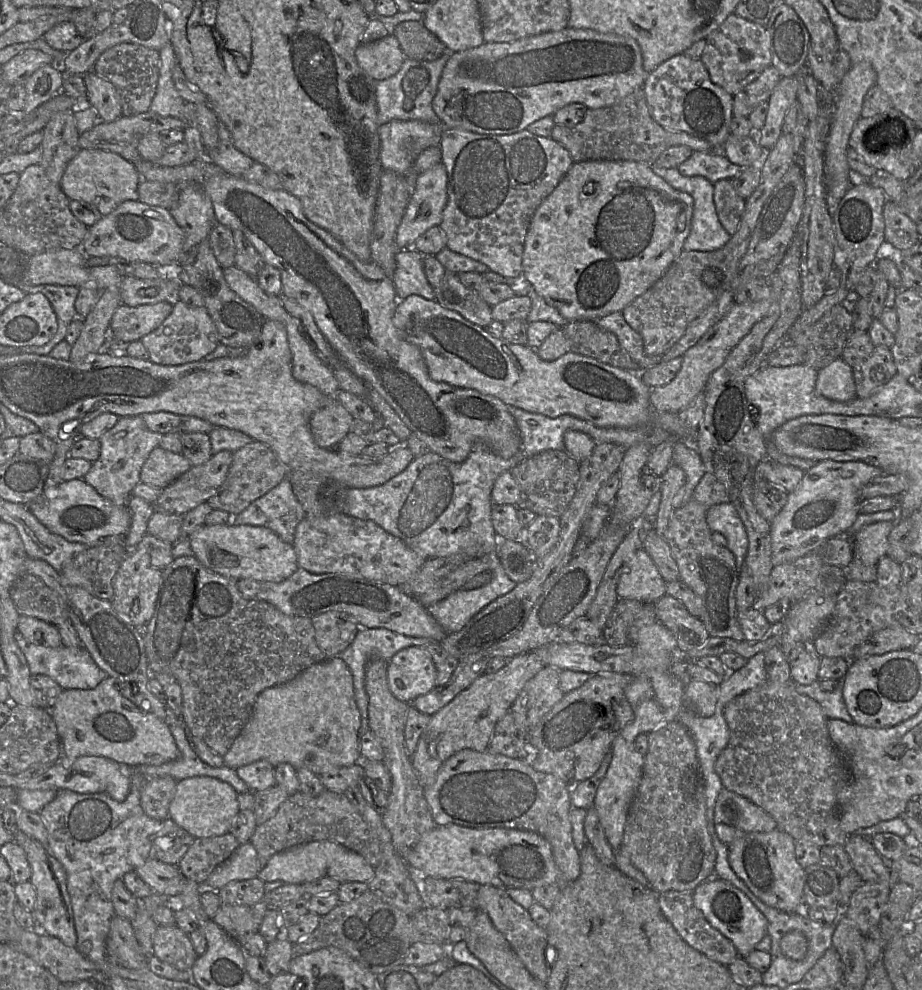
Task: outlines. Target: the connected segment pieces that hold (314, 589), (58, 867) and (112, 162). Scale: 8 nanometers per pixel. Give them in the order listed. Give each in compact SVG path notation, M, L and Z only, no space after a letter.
M299 567L284 581L276 583L242 579L237 581L237 588L244 598L266 601L288 616L312 618L328 611L336 611L354 617L360 628L386 628L407 636L430 638L436 642L441 642L448 635L419 599L405 594L398 586L358 575L314 574Z
M19 829L14 833L14 842L24 849L31 867L30 883L35 887L37 894L36 907L32 913L35 916L37 927L42 933L56 937L66 946L75 948L77 934L63 865L47 851L44 845Z
M82 149L69 162L60 186L69 200L92 204L102 216L106 216L123 202L138 200L140 182L141 176L135 166L119 154L101 149Z

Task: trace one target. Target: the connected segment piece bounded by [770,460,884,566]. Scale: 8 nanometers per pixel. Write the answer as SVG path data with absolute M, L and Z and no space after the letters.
M818 461L805 472L798 486L788 494L785 506L770 523L773 566L804 557L831 537L850 534L859 514L861 489L883 474L880 468L862 461Z

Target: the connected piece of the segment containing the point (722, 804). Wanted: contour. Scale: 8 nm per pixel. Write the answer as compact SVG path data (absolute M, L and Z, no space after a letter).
M724 787L715 803L713 823L716 835L726 845L748 833L768 833L778 828L778 823L765 810Z

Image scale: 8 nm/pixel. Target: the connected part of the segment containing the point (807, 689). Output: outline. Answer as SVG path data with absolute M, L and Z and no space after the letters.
M843 679L833 691L826 692L820 687L820 681L809 685L795 684L798 693L806 695L819 703L828 719L840 719L846 723L853 723L843 698Z

